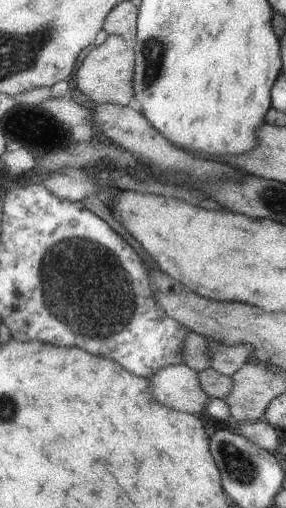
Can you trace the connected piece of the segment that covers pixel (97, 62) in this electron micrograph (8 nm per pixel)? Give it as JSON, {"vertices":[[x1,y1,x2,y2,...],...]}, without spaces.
{"vertices":[[108,35,104,42,94,47,81,62,76,73,78,88,96,103,132,105,134,101,135,53,131,43,118,35]]}

